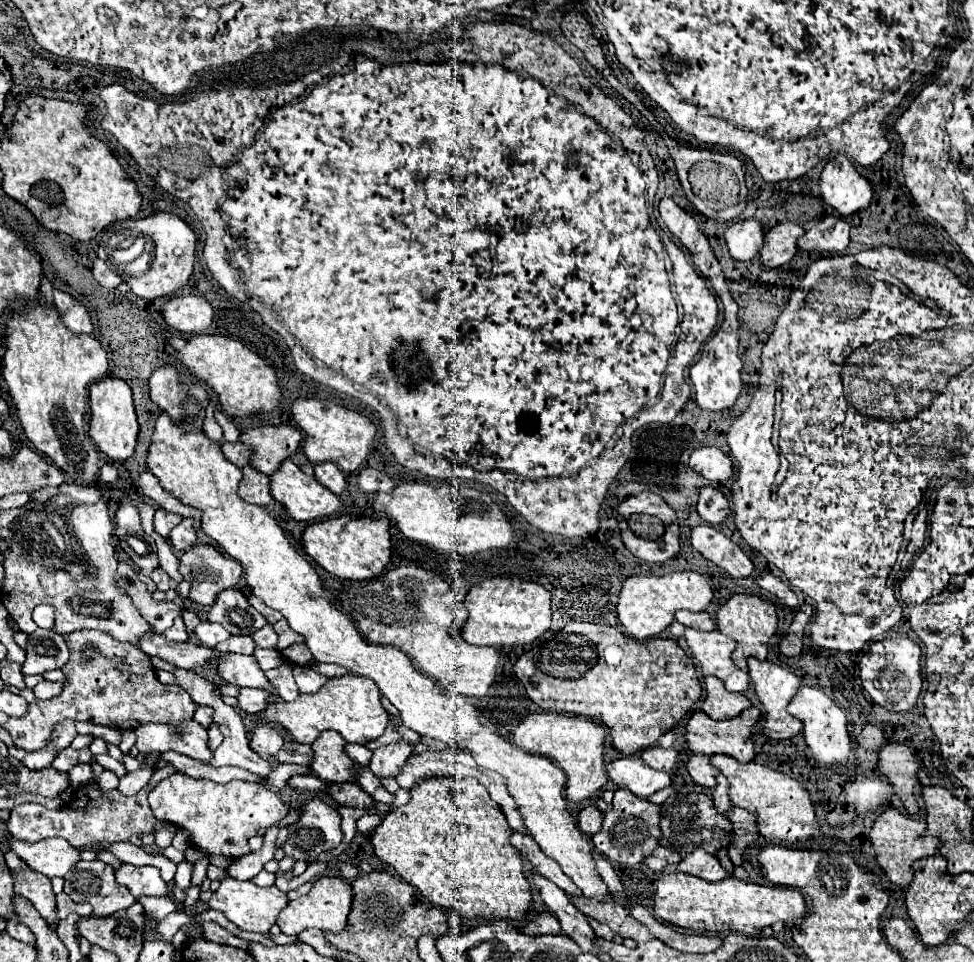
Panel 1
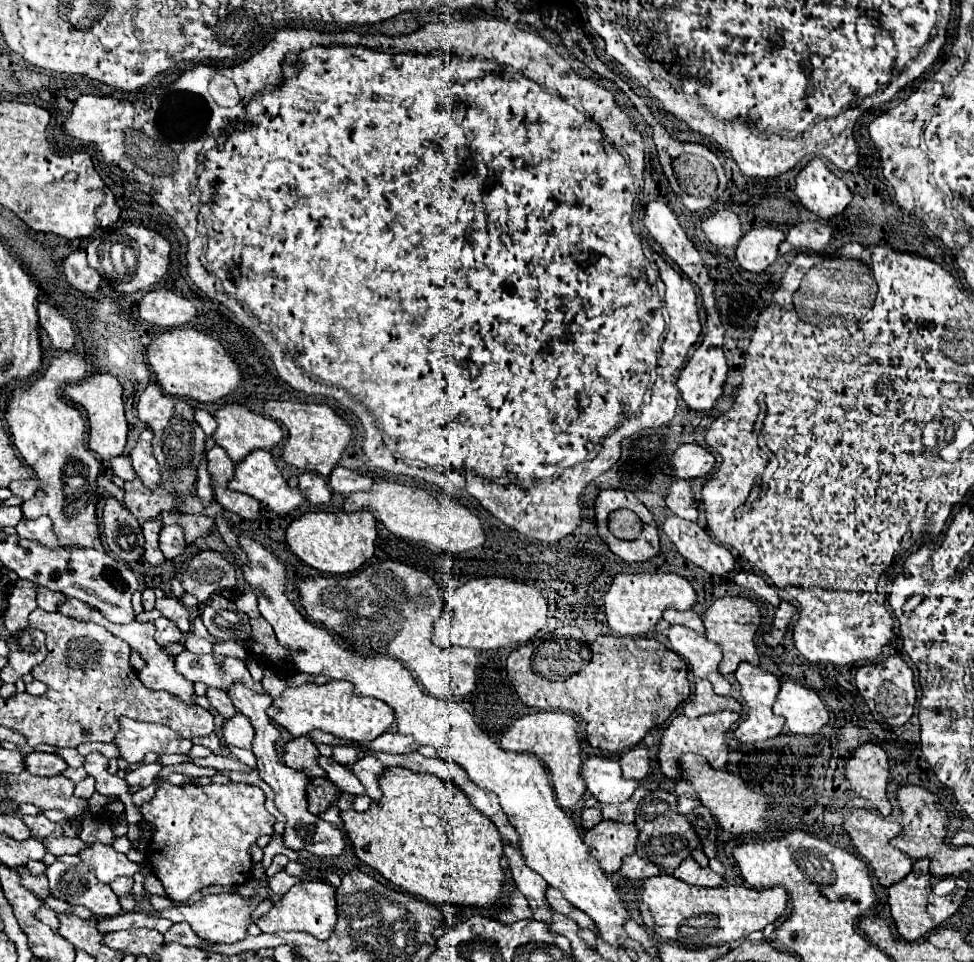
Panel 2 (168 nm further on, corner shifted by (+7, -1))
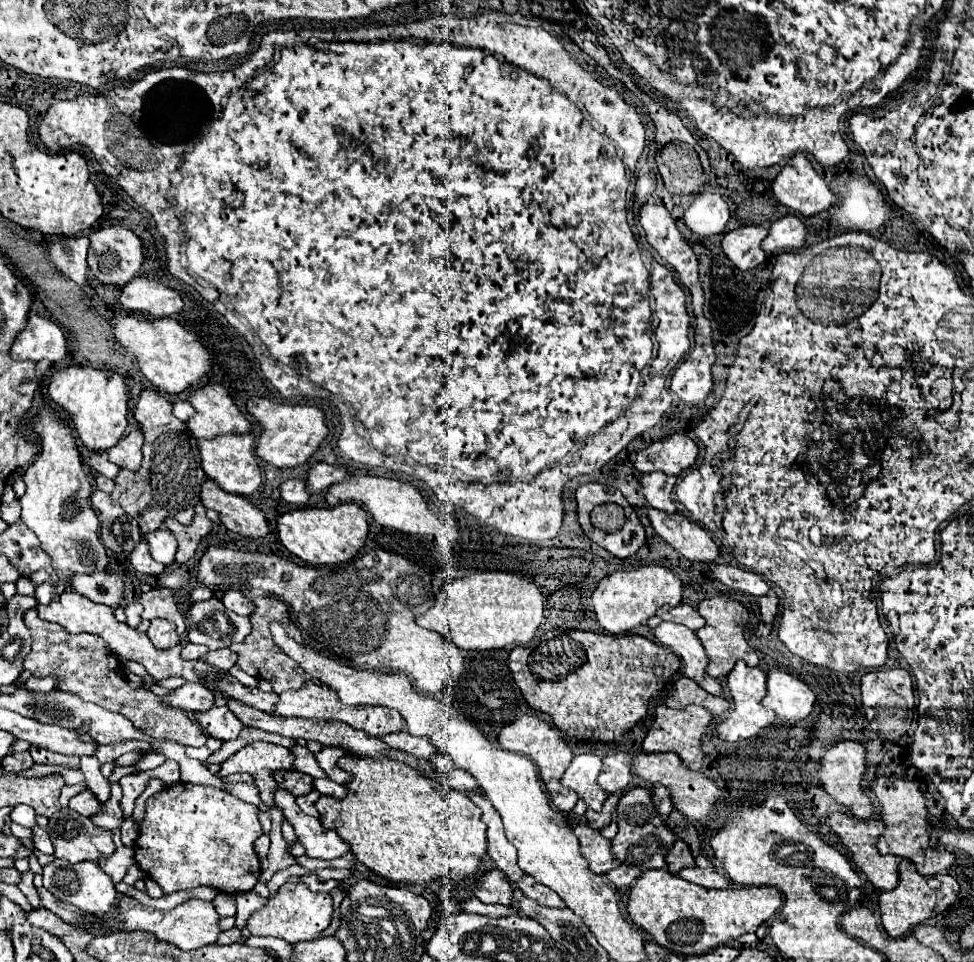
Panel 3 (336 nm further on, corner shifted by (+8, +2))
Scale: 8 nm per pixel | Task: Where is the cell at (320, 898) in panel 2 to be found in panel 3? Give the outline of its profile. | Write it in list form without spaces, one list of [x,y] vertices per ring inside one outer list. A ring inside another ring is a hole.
[[[285,883],[277,891],[277,895],[267,901],[265,907],[251,913],[251,917],[247,921],[247,929],[251,931],[251,935],[279,937],[279,939],[283,939],[287,943],[311,941],[323,929],[329,927],[331,913],[333,913],[333,899],[331,899],[329,893],[311,893],[305,885]]]

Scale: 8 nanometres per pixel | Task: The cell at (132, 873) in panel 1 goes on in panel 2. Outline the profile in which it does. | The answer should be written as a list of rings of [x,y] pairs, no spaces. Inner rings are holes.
[[[96,842],[94,846],[80,852],[82,860],[94,868],[96,876],[104,884],[112,884],[120,876],[134,876],[142,866],[136,862],[130,862],[126,854],[118,854],[112,846],[104,846]]]

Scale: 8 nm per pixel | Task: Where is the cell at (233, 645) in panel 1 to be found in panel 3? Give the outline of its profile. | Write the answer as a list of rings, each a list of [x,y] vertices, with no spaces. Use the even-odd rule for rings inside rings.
[[[219,649],[219,651],[209,651],[209,653],[205,653],[201,659],[203,659],[205,663],[221,669],[221,671],[229,671],[229,669],[235,665],[237,655],[231,653],[231,649]]]

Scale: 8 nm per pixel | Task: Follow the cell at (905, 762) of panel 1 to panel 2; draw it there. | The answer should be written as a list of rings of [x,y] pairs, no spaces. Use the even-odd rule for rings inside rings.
[[[868,742],[850,754],[846,778],[850,780],[850,788],[862,798],[868,798],[878,812],[884,816],[892,812],[892,804],[886,794],[890,780],[890,760],[878,744]]]

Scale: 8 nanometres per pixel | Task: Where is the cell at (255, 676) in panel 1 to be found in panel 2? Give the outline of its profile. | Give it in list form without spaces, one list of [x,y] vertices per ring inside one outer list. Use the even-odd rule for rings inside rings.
[[[236,684],[236,688],[232,688],[232,692],[230,692],[230,698],[232,698],[234,706],[238,708],[238,712],[246,714],[250,718],[252,726],[256,728],[256,738],[252,742],[252,750],[258,758],[260,778],[276,790],[276,806],[282,814],[286,814],[284,844],[292,850],[308,850],[316,856],[328,856],[328,858],[338,856],[344,850],[342,832],[334,824],[330,824],[330,822],[322,820],[320,816],[308,812],[308,796],[304,796],[304,788],[308,786],[308,776],[304,772],[292,772],[292,768],[284,766],[284,762],[280,760],[280,754],[274,748],[276,740],[280,738],[280,730],[272,724],[272,720],[266,714],[268,706],[272,704],[272,696],[266,694],[266,692],[262,692],[262,694],[252,692],[250,688],[244,688],[242,684]]]

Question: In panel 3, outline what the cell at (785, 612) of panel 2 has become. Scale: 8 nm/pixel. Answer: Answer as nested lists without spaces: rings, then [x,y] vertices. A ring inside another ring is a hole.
[[[769,589],[769,593],[767,593],[767,595],[757,597],[757,603],[759,603],[761,619],[763,619],[765,623],[773,623],[775,615],[777,615],[777,603],[779,603],[779,599],[777,599],[775,591],[773,591],[773,589]]]

